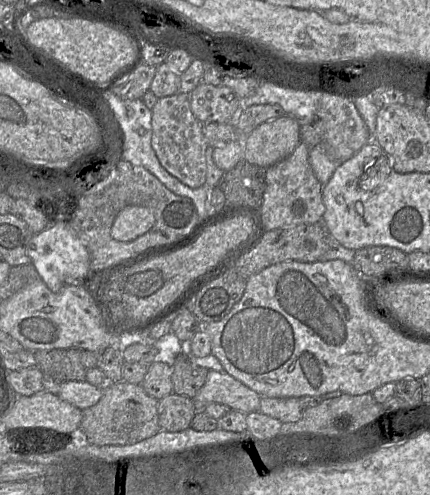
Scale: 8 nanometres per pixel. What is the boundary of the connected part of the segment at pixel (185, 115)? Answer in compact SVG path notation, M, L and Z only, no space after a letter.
M176 93L159 98L152 111L152 148L166 171L190 188L196 189L206 182L206 149L208 143L202 133L202 123L193 115L190 94Z

